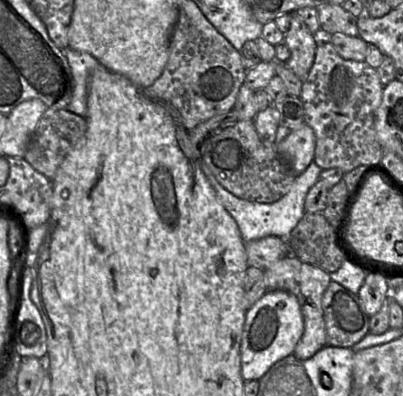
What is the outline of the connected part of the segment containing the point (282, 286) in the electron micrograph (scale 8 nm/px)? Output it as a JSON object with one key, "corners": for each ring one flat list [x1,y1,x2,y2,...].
{"corners":[[288,254,269,268,264,269,264,280,268,290,279,290,293,294,298,299,304,318,304,332,294,349,294,355,306,360,326,346,326,327,322,308,322,297,331,278,327,271,302,262,294,254]]}

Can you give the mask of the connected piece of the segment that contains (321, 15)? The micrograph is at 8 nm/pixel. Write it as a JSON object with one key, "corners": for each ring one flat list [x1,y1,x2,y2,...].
{"corners":[[324,4,317,8,321,37,334,33,358,36,357,18,339,4]]}

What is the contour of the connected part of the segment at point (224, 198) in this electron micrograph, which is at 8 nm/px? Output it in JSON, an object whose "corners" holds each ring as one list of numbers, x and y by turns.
{"corners":[[199,161,199,165,214,188,218,200,237,223,241,237,245,243,268,236,287,239,305,214,304,202,306,195,309,189,319,180,322,171,322,169,312,161,303,173,296,176,290,190,283,197,276,202,266,204,236,197,219,184,214,174,204,162]]}

